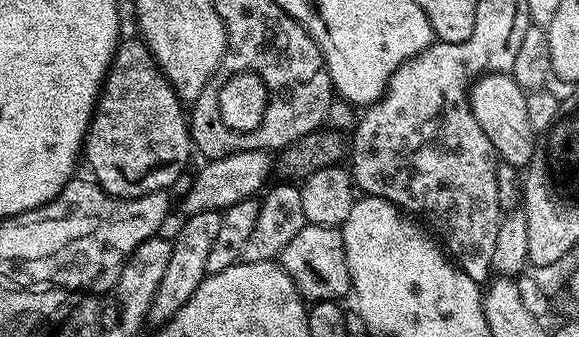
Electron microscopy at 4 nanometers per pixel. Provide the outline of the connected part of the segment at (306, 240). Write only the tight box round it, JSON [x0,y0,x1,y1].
[281,223,352,302]

